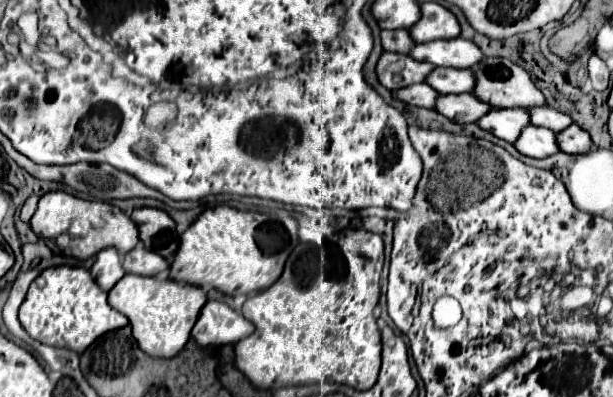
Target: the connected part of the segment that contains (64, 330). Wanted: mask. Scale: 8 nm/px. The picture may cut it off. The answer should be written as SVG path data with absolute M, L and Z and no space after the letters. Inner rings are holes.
M67 265L45 269L31 283L27 297L19 307L19 321L31 339L53 347L65 347L79 355L103 333L121 329L129 323L125 315L107 303L107 293L99 289L87 269Z

